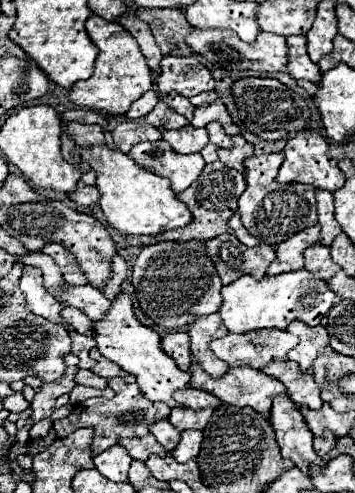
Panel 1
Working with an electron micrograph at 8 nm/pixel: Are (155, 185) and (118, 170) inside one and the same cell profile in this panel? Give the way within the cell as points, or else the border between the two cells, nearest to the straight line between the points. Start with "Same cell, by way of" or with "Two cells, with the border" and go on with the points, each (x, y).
Same cell, by way of (143, 184)

